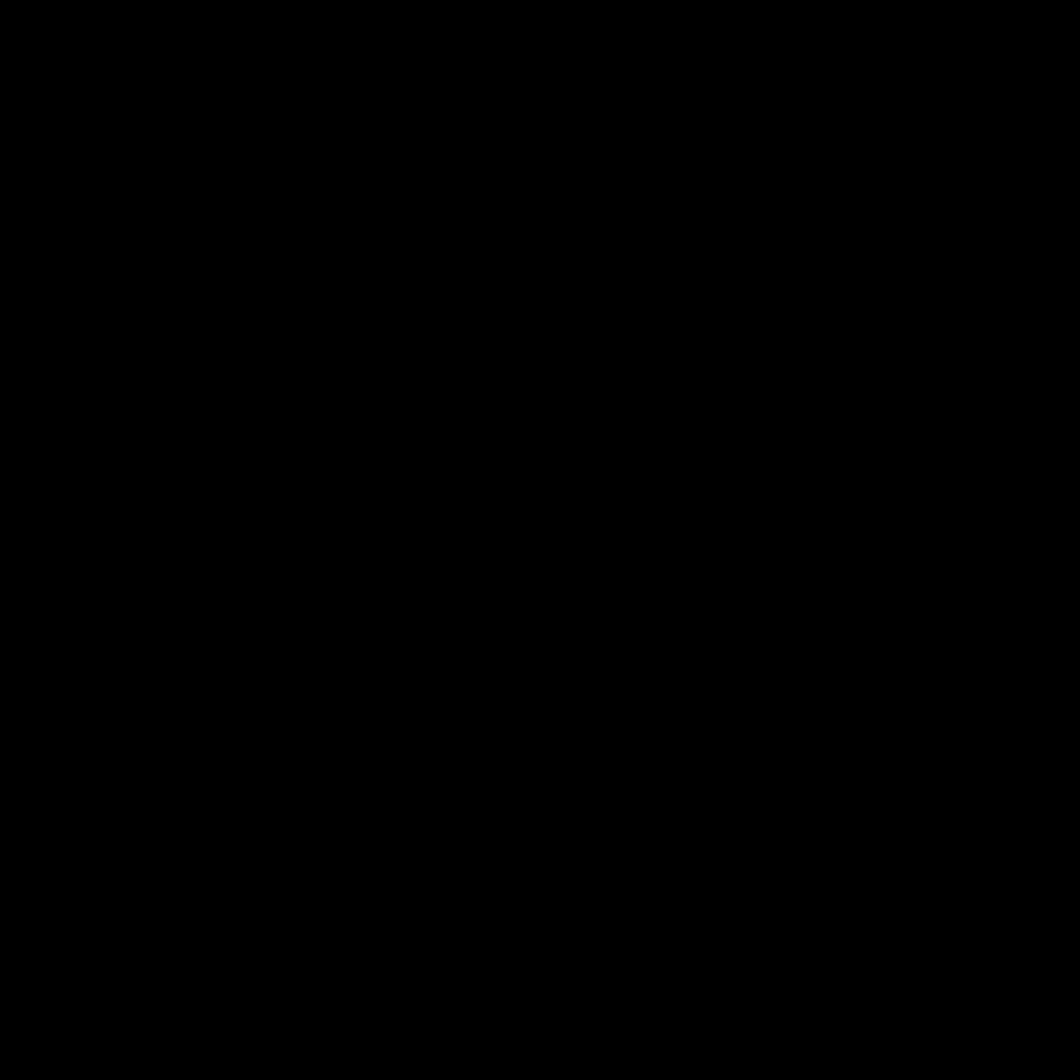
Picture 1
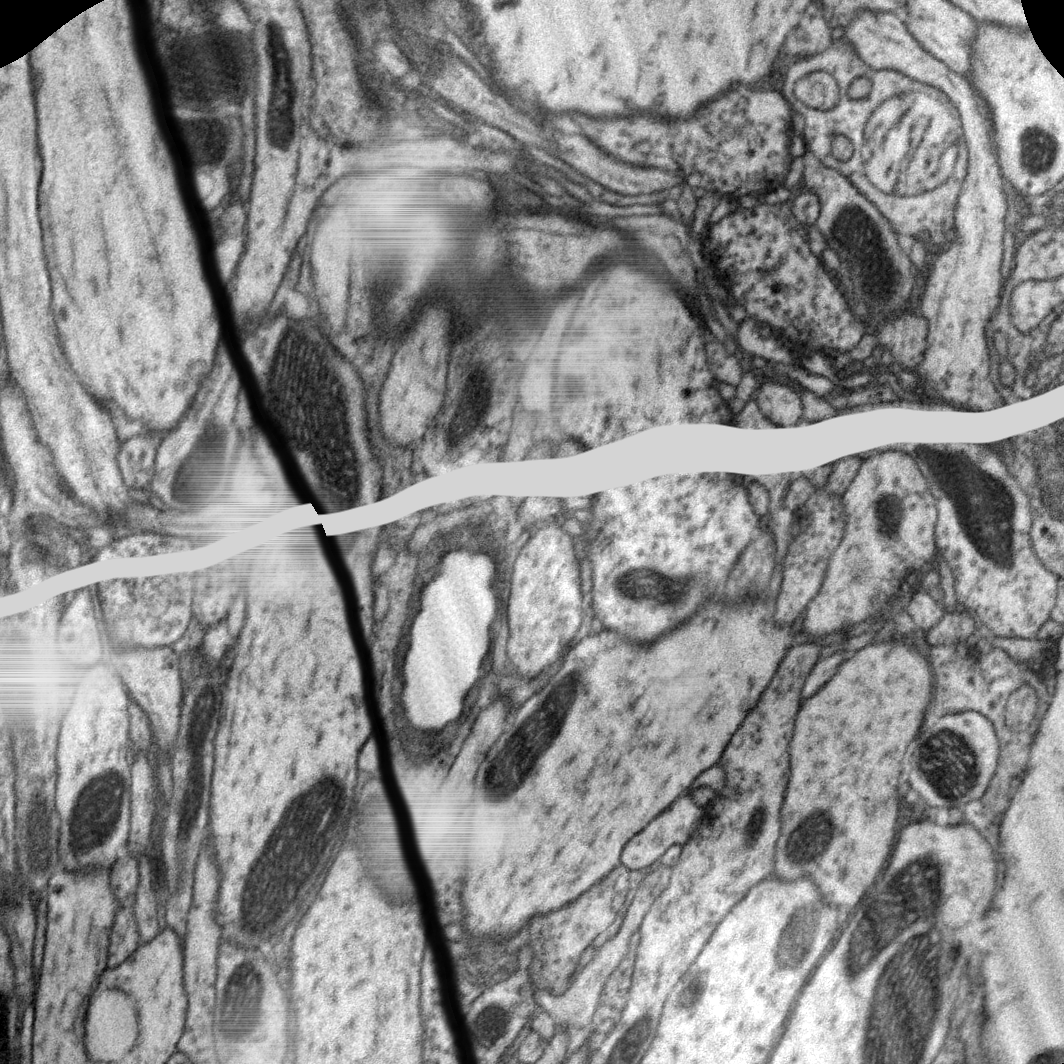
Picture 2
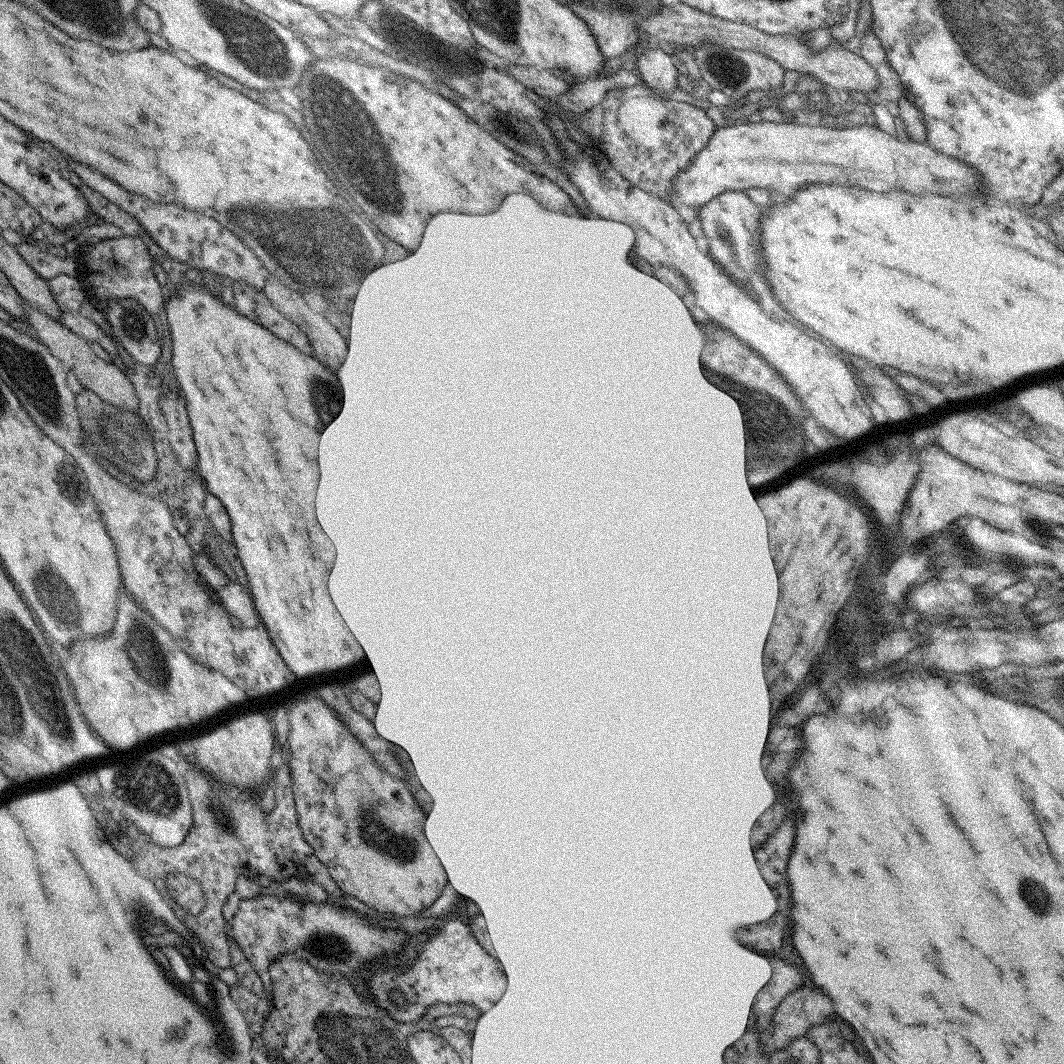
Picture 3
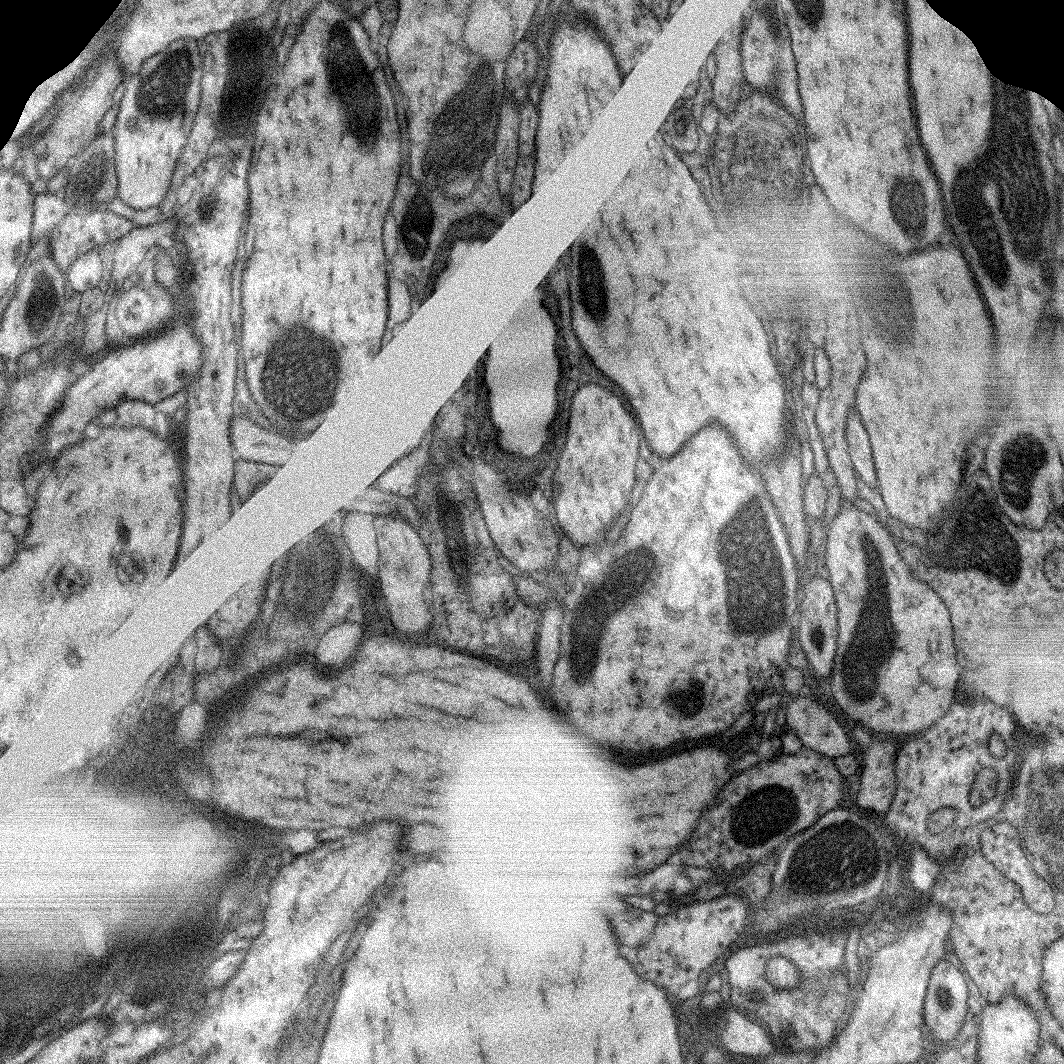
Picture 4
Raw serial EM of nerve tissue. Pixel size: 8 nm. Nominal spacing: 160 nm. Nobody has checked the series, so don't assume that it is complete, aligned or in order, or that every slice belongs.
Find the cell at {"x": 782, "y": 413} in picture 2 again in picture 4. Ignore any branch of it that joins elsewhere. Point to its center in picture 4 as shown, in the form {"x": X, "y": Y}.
{"x": 814, "y": 726}

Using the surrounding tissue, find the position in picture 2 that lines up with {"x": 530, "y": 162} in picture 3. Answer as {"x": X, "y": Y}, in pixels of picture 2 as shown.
{"x": 215, "y": 717}

